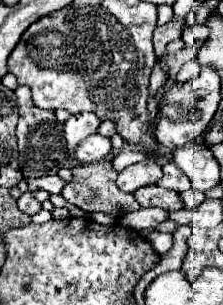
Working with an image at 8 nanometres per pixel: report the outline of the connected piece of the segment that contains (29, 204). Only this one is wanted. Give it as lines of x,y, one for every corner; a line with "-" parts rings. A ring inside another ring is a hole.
28,191
28,193
24,193
20,199
18,199
18,209
22,211
22,213
26,213
26,215
34,215
34,213
38,213
40,209
42,209
42,205
32,197
32,193

